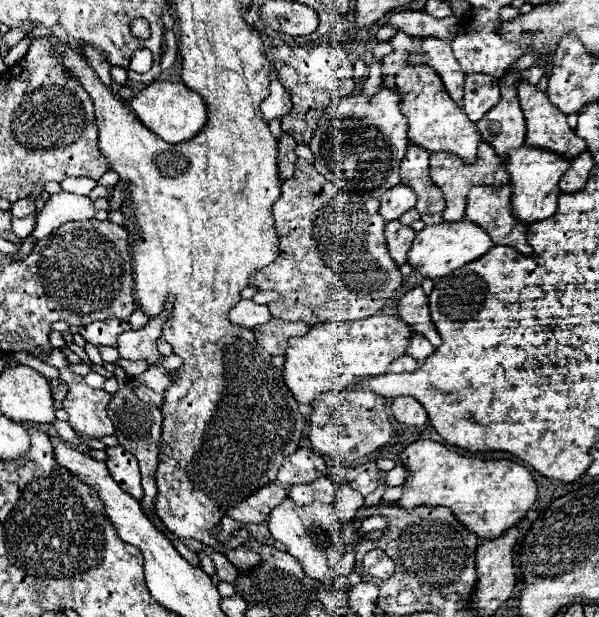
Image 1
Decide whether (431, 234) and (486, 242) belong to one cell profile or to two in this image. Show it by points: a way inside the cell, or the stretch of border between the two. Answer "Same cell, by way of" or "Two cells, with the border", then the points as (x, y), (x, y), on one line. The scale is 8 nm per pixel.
Same cell, by way of (459, 238)

